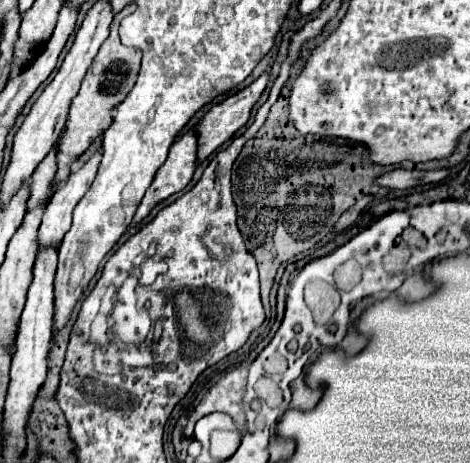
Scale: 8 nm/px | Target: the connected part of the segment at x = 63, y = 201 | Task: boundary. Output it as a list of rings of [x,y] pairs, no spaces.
[[[98,148],[92,154],[92,158],[82,168],[72,172],[68,182],[54,192],[40,224],[40,232],[38,232],[40,248],[58,246],[62,242],[62,236],[70,230],[72,224],[72,210],[86,194],[86,188],[90,188],[90,184],[94,182],[100,158],[102,158],[102,150]]]

